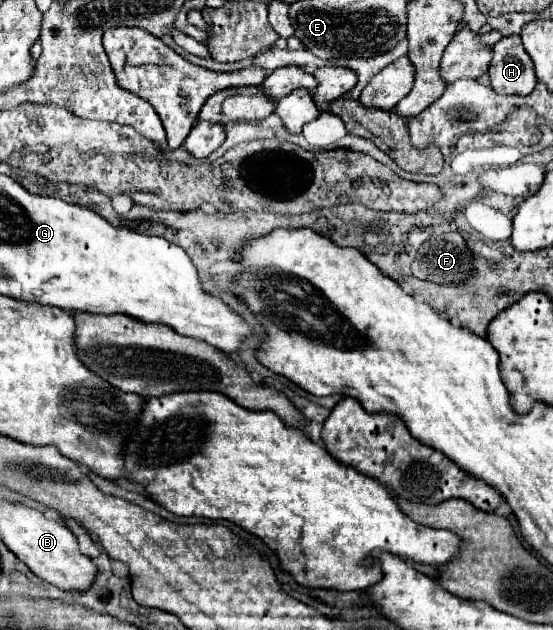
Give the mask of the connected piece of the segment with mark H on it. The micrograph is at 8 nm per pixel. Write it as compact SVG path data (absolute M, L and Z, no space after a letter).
M518 34L504 36L494 44L494 58L490 62L490 84L498 94L530 94L536 86L532 58L526 54Z

